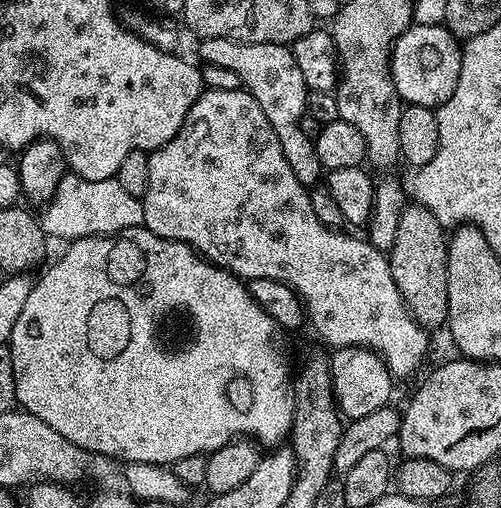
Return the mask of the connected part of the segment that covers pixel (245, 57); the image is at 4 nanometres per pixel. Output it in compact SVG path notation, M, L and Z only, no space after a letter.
M230 37L201 39L198 46L201 64L222 65L222 69L238 73L243 90L251 93L254 101L262 105L262 113L266 113L266 121L270 121L270 129L274 129L278 145L282 145L282 157L286 157L286 165L290 165L294 177L298 177L298 181L309 189L317 186L322 179L322 168L316 145L313 136L307 135L299 123L308 109L309 89L306 81L302 81L291 46L282 43L239 43Z

